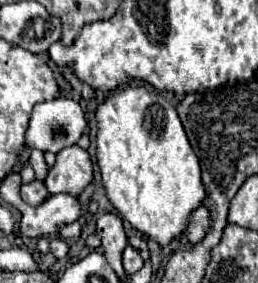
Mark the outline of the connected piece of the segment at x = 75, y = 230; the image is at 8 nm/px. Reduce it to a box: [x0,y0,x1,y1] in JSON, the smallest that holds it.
[59,221,81,239]

